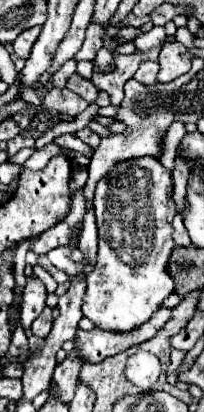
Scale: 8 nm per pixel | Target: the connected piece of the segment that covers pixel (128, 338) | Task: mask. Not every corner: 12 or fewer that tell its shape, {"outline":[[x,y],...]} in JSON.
{"outline":[[161,308],[129,332],[78,328],[85,362],[101,362],[153,338],[171,320]]}

